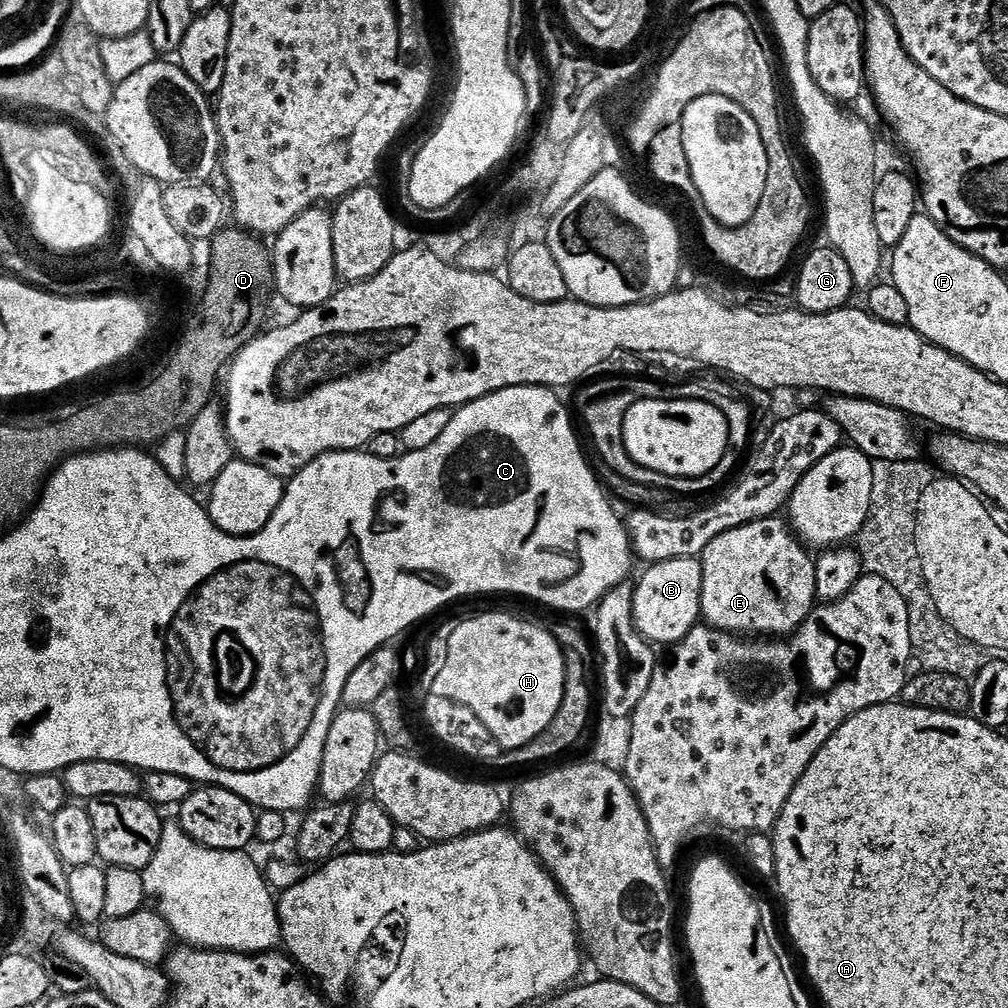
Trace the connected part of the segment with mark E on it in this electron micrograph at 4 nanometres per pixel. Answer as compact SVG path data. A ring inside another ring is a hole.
M780 518L755 520L734 530L720 532L718 538L704 545L700 614L711 627L737 634L767 634L772 638L784 638L795 632L811 614L817 603L816 562L811 555L808 557L809 549L801 543L797 533L785 521L784 524Z

